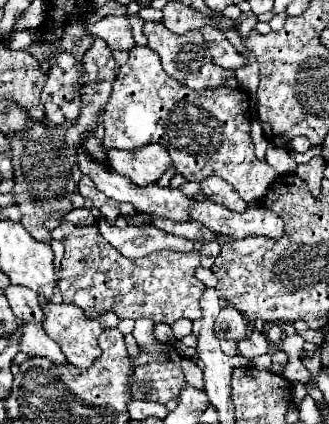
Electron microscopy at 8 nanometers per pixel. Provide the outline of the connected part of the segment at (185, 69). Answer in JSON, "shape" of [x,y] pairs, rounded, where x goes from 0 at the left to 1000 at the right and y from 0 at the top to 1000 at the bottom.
{"shape":[[[441,52],[441,80],[447,80],[447,94],[453,94],[453,113],[483,123],[489,151],[520,184],[532,184],[538,193],[550,193],[556,203],[587,208],[587,212],[617,212],[617,208],[647,203],[653,151],[641,146],[641,127],[629,118],[629,104],[617,94],[611,75],[581,71],[556,85],[538,85],[538,80],[520,80],[489,52]]]}

